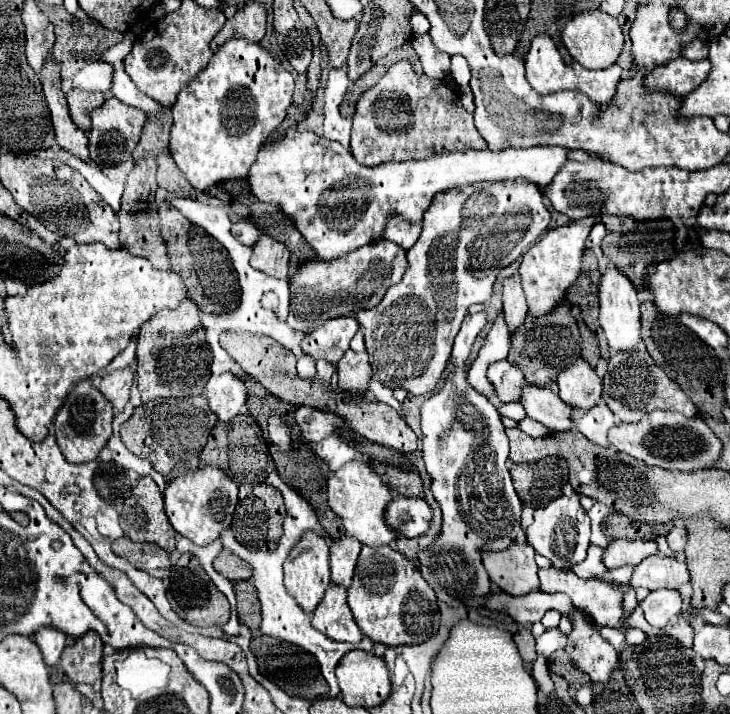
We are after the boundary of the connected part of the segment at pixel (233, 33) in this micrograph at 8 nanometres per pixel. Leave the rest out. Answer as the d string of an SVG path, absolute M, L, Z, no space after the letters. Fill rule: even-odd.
M247 3L237 9L235 17L227 19L219 35L211 41L211 49L217 51L225 41L233 37L243 37L249 41L261 41L267 25L267 7L263 3Z

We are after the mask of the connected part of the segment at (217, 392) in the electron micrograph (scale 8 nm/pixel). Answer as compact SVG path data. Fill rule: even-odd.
M229 371L229 375L213 375L205 385L205 397L209 409L217 415L219 421L227 423L235 415L247 413L247 389L245 383ZM233 383L233 387L229 387Z

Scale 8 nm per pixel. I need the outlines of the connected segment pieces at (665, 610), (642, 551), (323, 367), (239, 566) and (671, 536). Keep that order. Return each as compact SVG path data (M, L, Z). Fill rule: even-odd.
M657 589L647 595L639 605L645 613L645 619L651 627L665 627L673 615L681 613L681 595L675 589Z
M615 539L611 545L607 545L603 553L603 565L607 569L623 567L623 565L639 565L645 557L657 553L655 541L631 541L631 539Z
M325 360L316 361L317 376L324 382L330 382L337 368Z
M223 549L215 557L213 567L217 573L221 573L229 581L247 581L251 577L251 569L243 561L239 561L233 553L229 553L227 549Z
M675 525L669 533L667 533L667 543L669 543L669 549L679 553L683 547L685 547L685 541L687 541L687 531L685 527L681 525Z

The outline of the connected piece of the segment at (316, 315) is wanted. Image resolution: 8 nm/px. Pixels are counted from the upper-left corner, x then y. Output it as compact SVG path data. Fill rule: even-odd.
M377 241L377 243L369 243L363 249L351 251L349 255L341 255L341 259L333 259L333 261L323 261L323 259L307 259L303 261L297 271L289 277L289 285L291 285L291 311L287 317L287 323L291 327L299 327L301 321L315 321L315 323L323 323L327 319L333 317L347 317L359 309L367 309L367 307L377 307L377 303L381 303L385 291L393 285L399 283L403 277L403 271L407 267L407 255L405 249L401 249L399 245L391 243L391 241Z

